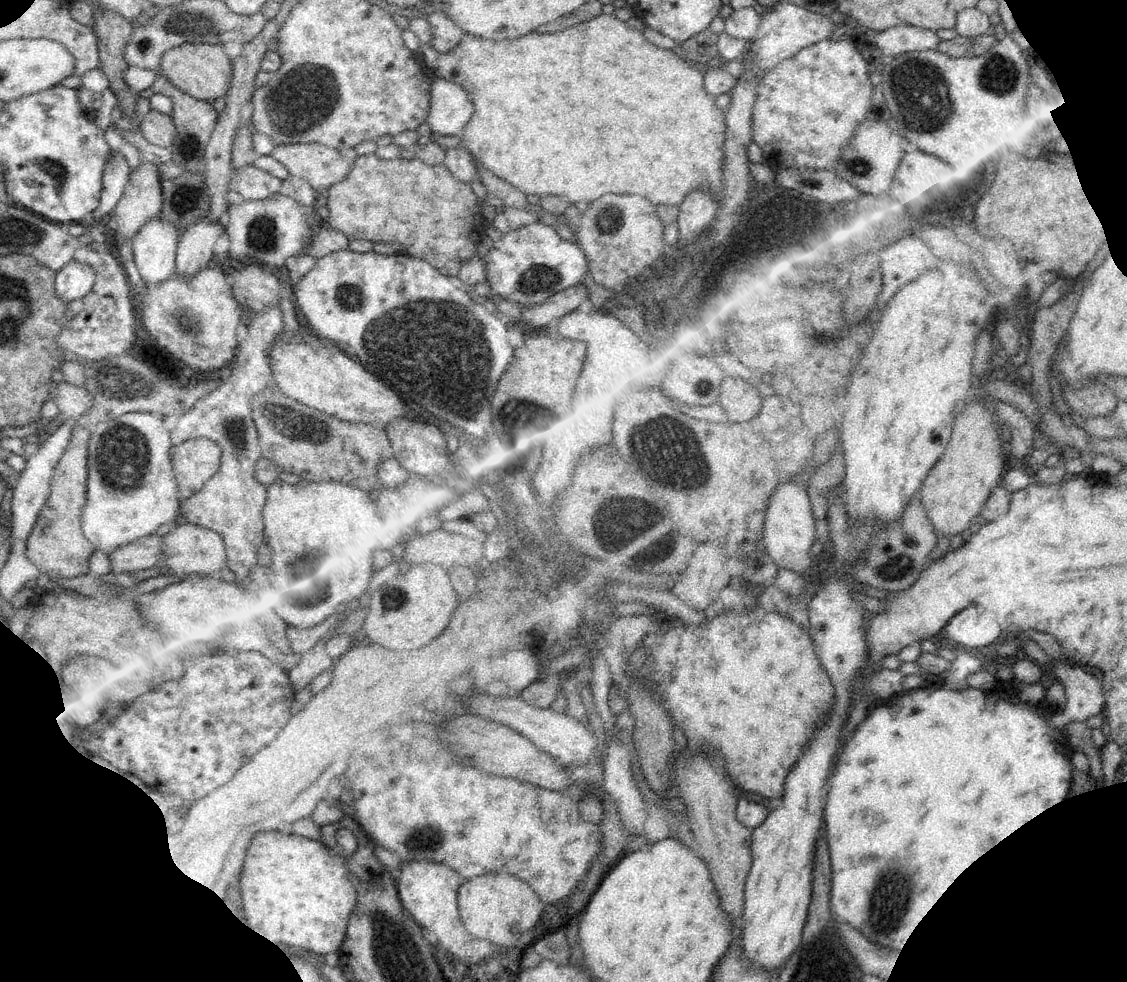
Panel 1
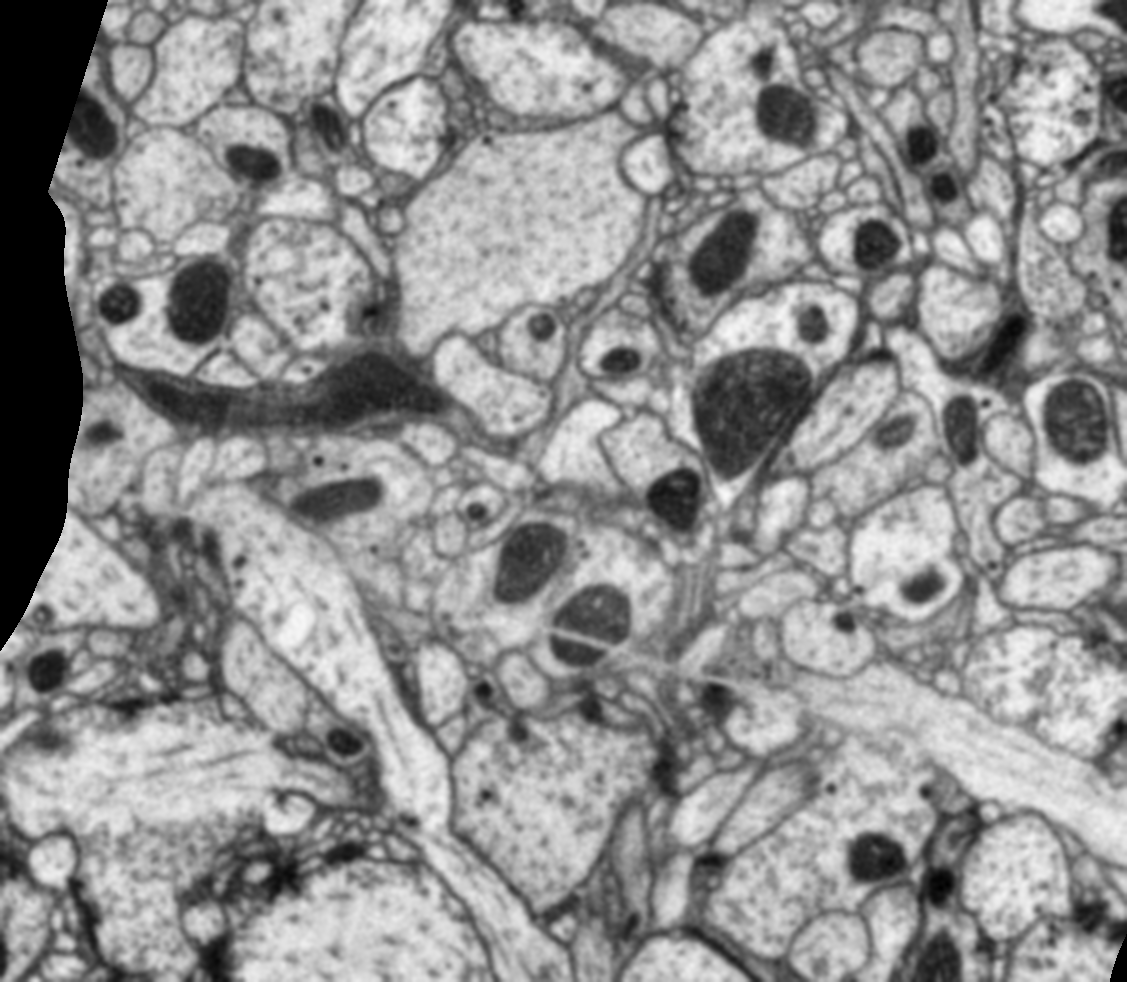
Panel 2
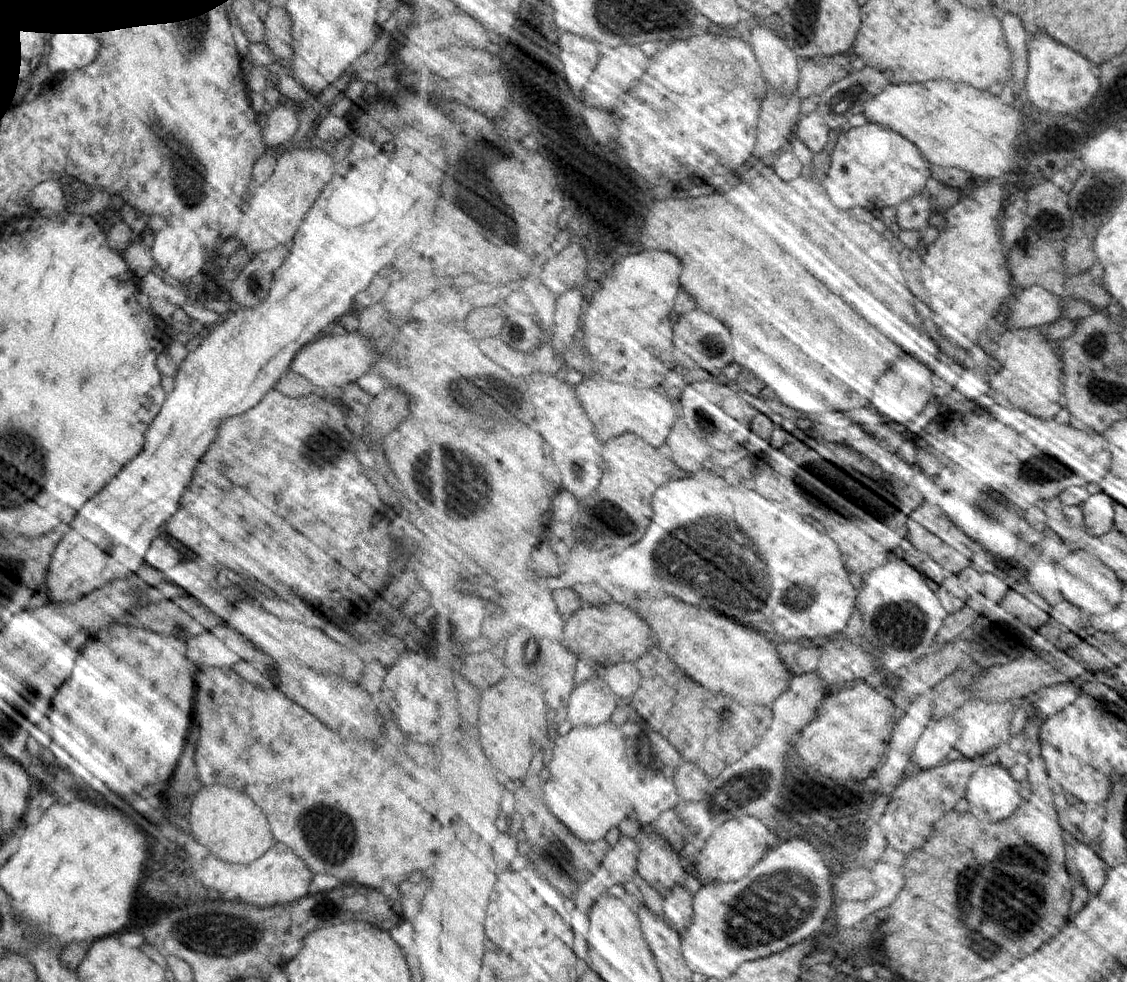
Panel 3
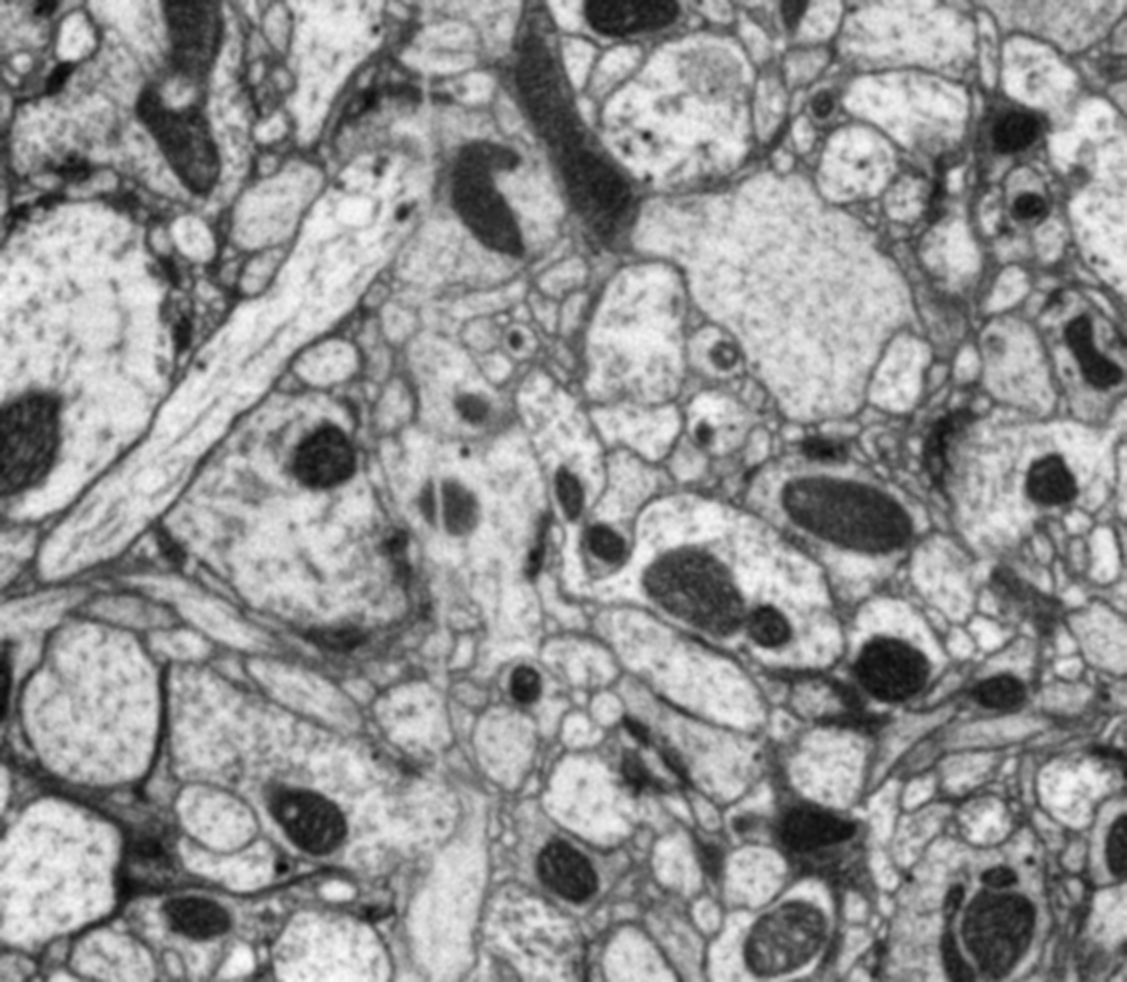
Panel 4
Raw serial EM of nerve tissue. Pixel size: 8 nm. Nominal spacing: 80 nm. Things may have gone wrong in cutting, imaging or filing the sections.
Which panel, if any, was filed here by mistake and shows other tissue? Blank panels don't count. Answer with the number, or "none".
none

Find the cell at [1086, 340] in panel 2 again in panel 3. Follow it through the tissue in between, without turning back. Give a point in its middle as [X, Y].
[855, 885]

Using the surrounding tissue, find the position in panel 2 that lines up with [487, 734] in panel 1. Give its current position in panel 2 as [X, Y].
[789, 776]

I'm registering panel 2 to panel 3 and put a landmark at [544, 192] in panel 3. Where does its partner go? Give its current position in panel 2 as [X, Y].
[342, 443]

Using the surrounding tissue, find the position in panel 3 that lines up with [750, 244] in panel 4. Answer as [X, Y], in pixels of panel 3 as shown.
[746, 242]

